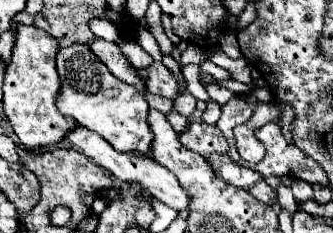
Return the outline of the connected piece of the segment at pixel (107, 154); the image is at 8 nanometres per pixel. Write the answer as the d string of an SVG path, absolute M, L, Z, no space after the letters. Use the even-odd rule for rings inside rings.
M76 126L74 130L70 130L68 136L64 138L64 142L68 142L76 150L82 150L90 160L94 160L98 166L102 166L104 170L108 170L110 174L114 174L122 182L140 182L156 200L164 202L166 206L170 206L170 208L174 208L178 212L182 212L182 210L188 212L190 210L190 196L176 182L176 176L170 170L166 170L164 166L160 166L158 162L154 162L152 158L138 158L138 156L128 154L128 152L118 152L104 138L98 138L98 134L90 132L90 130L82 128L82 126Z

